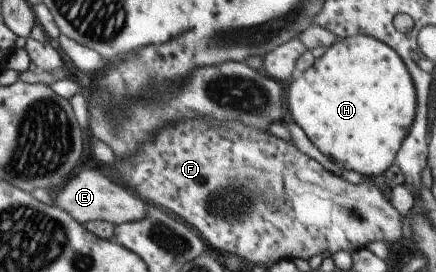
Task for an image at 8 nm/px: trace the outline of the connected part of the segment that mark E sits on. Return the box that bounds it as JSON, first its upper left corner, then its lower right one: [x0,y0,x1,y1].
[54,168,146,225]

